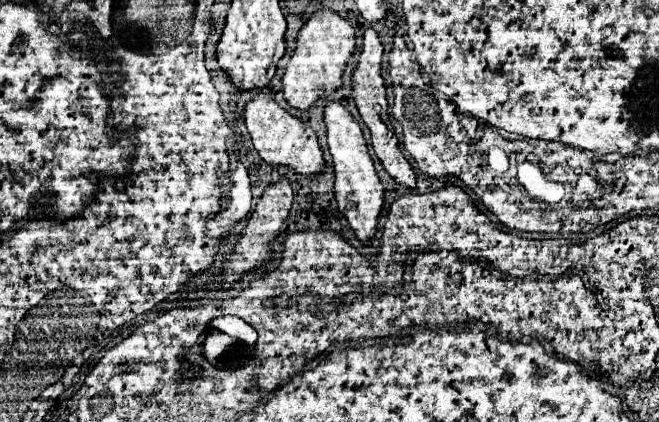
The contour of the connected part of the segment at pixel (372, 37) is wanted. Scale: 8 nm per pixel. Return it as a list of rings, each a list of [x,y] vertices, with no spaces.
[[[369,27],[363,35],[363,51],[361,51],[361,59],[359,65],[353,73],[353,97],[355,97],[355,105],[361,113],[361,119],[365,121],[365,125],[371,131],[371,145],[375,149],[377,159],[381,161],[383,169],[395,179],[395,183],[407,187],[407,189],[415,189],[415,171],[409,165],[409,161],[403,157],[401,149],[399,149],[399,141],[397,135],[393,131],[393,125],[389,121],[389,111],[387,111],[387,95],[385,95],[385,81],[381,77],[381,55],[383,55],[383,45],[377,37],[377,33]]]

